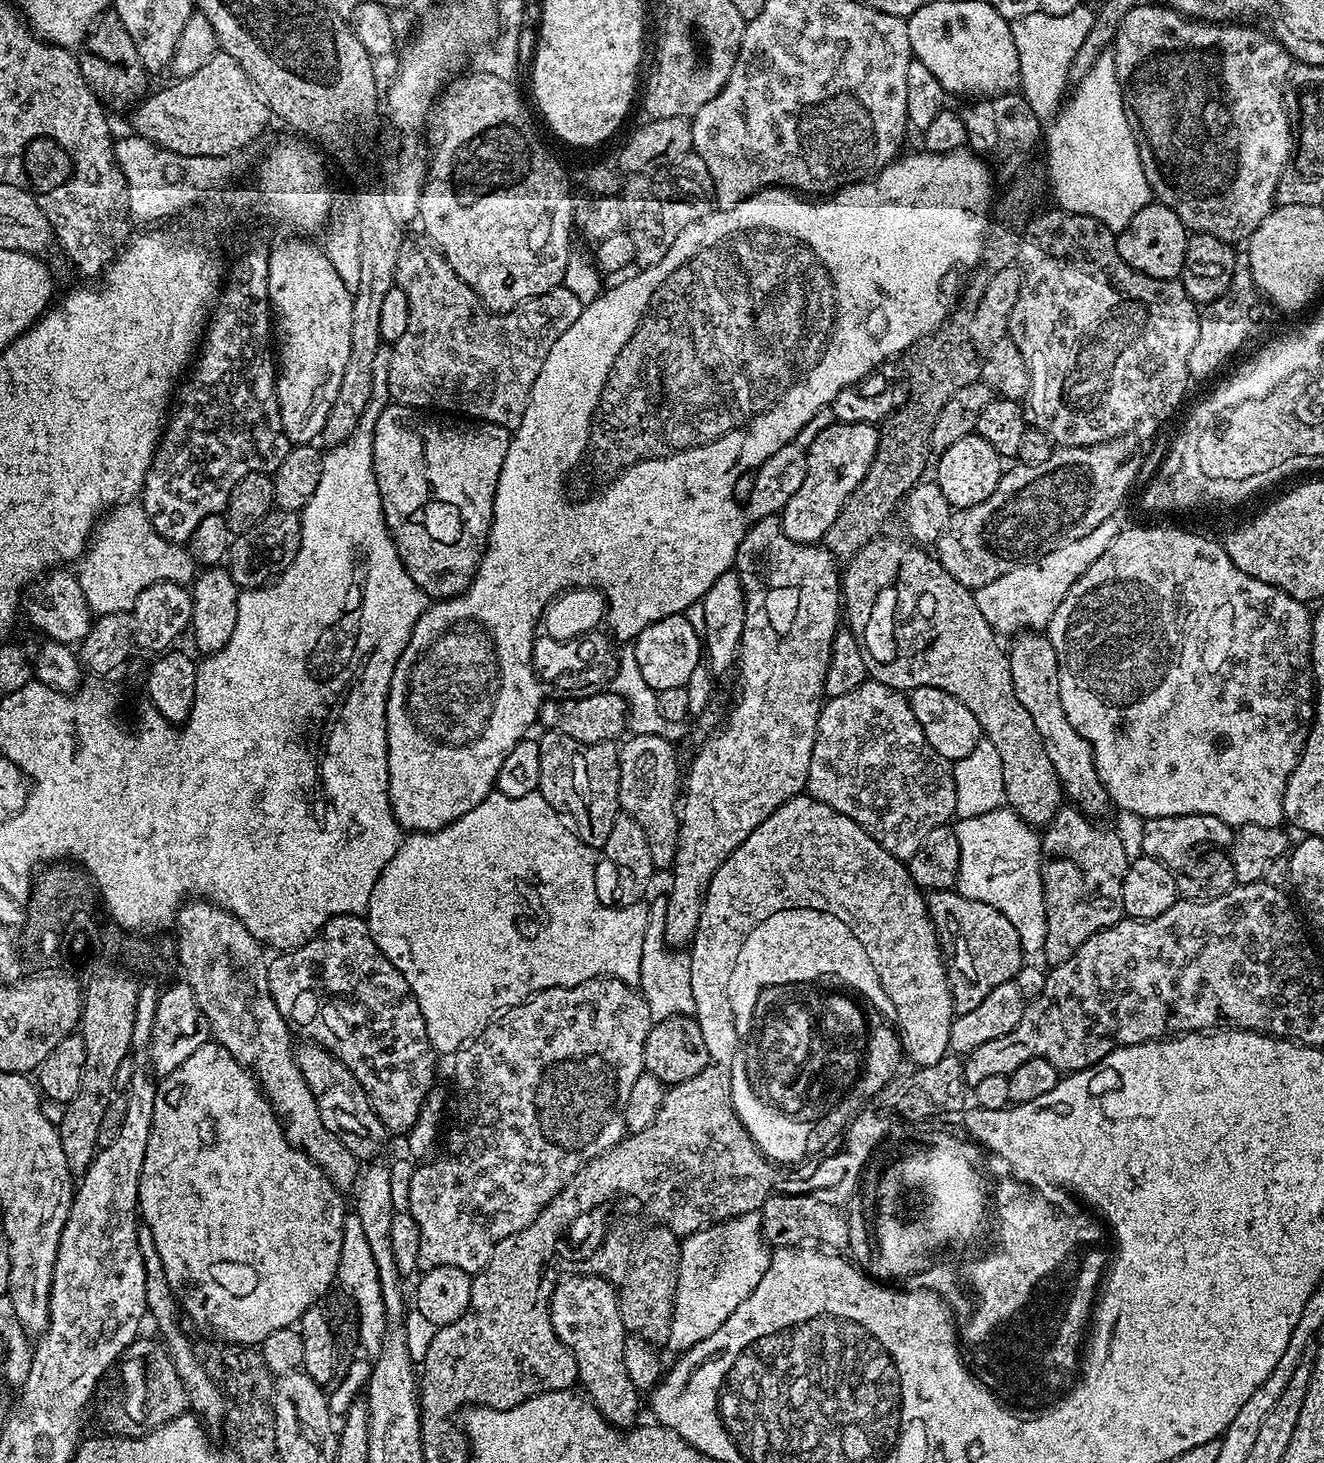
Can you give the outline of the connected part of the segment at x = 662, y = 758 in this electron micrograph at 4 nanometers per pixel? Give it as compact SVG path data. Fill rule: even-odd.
M638 734L638 736L634 737L633 740L628 740L622 747L619 749L620 754L620 807L626 813L629 812L631 819L635 821L635 823L641 824L644 828L644 833L646 834L646 842L650 846L650 859L652 860L653 869L660 870L660 868L664 868L664 870L671 869L672 862L676 858L676 850L678 847L678 841L680 838L680 820L678 819L678 792L676 796L676 752L674 749L673 741L666 740L662 735L645 735Z

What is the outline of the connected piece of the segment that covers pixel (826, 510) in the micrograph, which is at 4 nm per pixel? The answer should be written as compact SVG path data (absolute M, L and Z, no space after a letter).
M872 422L856 423L860 424L836 424L832 436L824 436L809 446L805 482L797 493L787 497L782 509L782 527L794 542L814 544L823 541L851 492L867 478L876 453L880 451L882 432Z

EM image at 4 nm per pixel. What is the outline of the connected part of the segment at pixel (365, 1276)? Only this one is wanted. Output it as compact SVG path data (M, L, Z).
M345 1215L342 1226L342 1254L336 1271L338 1284L348 1291L350 1299L356 1303L360 1311L360 1344L364 1347L363 1355L377 1358L383 1355L384 1331L386 1330L386 1314L384 1313L383 1294L380 1289L378 1266L375 1265L374 1253L366 1242L365 1231L362 1230L361 1219L356 1215Z

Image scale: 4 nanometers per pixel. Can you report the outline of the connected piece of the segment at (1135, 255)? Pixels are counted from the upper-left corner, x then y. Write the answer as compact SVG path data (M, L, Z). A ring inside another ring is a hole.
M1150 202L1142 210L1138 210L1138 214L1130 218L1128 225L1116 238L1118 254L1122 254L1122 258L1135 272L1159 280L1174 280L1183 273L1189 243L1189 229L1185 228L1174 210L1159 202Z

